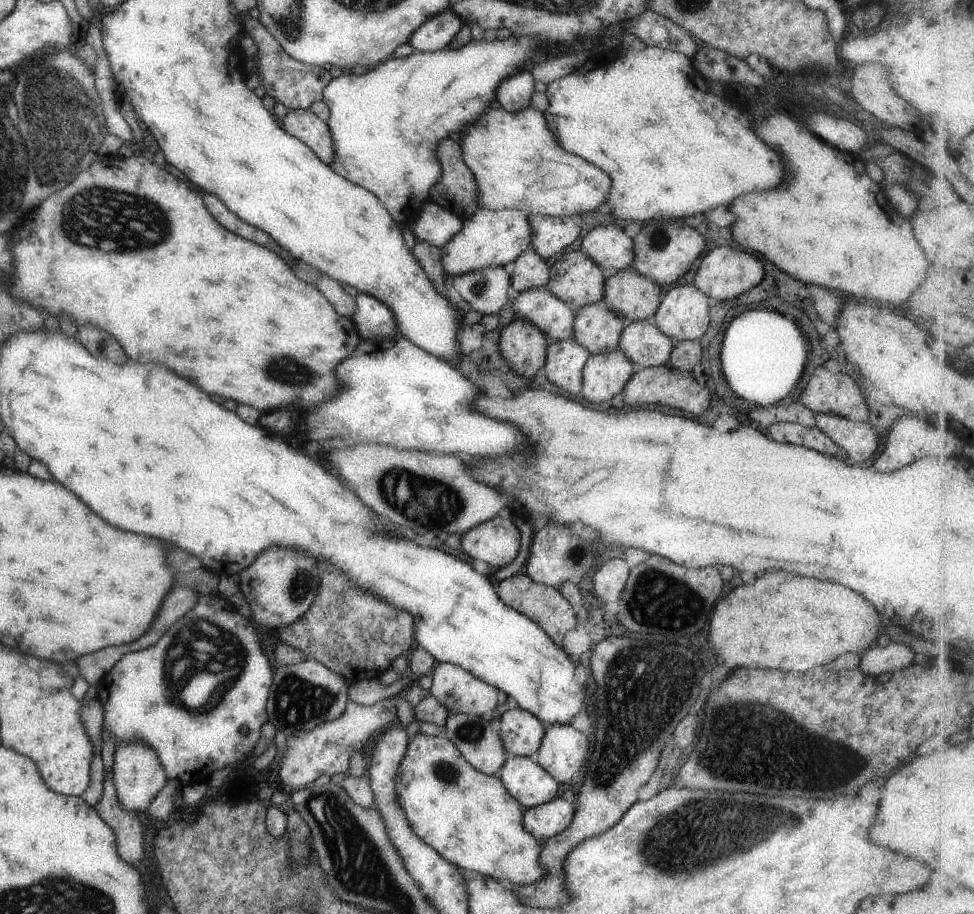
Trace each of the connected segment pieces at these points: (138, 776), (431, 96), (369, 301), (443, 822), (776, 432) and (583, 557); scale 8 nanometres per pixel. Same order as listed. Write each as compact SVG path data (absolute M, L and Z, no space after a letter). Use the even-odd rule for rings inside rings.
M127 741L115 746L112 779L121 806L132 813L144 811L150 800L164 787L166 776L156 752L141 741Z
M509 38L503 42L479 40L479 44L473 42L455 50L446 51L445 48L430 53L414 51L401 59L387 58L363 76L341 73L331 77L323 87L321 97L329 111L326 125L330 130L334 151L329 168L372 195L377 194L379 204L389 213L391 220L400 227L405 226L427 199L432 184L440 180L440 166L433 156L435 144L449 132L461 130L462 133L466 124L478 119L489 107L487 104L495 101L493 90L497 82L507 78L515 62L522 63L531 55L534 44L535 40L531 38L525 38L519 44Z
M367 294L354 296L356 311L351 320L362 339L391 340L397 334L397 326L393 314L385 304Z
M418 731L408 738L393 782L396 800L403 809L412 834L429 848L435 849L447 862L463 870L477 872L482 877L496 881L509 880L516 887L535 882L544 875L544 868L538 863L542 842L538 843L534 836L522 829L522 806L508 794L496 775L475 770L444 736L427 736Z
M776 422L766 428L767 437L778 443L797 445L819 454L834 455L836 444L817 427L804 427L797 423Z
M549 520L541 530L532 532L530 540L525 572L536 583L557 589L560 588L563 581L573 581L577 585L577 582L590 568L595 570L603 562L599 550L595 550L595 547L600 547L597 542L587 539L581 540L581 538L573 536L567 526L559 526Z

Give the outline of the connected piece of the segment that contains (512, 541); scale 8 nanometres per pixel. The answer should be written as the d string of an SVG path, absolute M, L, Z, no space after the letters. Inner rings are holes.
M497 514L468 528L460 537L460 548L473 560L481 560L491 569L508 564L519 550L519 531L508 514Z

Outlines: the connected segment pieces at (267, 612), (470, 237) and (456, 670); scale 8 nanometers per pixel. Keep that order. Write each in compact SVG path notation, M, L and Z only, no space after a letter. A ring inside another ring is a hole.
M282 547L262 550L249 566L238 572L239 590L246 598L255 622L279 630L299 620L316 595L319 575L317 560Z
M479 209L471 213L466 219L463 219L461 228L444 244L443 248L439 247L441 254L440 264L446 275L456 277L457 275L465 275L469 271L478 271L485 267L504 267L506 263L515 260L524 248L527 248L531 238L531 231L528 227L526 219L527 214L517 209L499 209L492 211L489 209Z
M435 663L432 670L432 683L428 693L447 709L448 714L463 713L471 716L483 716L493 712L497 706L498 690L476 679L470 672L451 663Z

